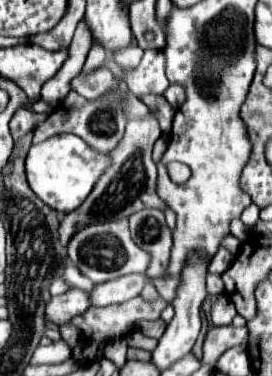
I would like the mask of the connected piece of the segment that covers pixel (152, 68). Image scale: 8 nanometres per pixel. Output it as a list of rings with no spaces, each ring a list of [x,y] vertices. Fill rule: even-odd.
[[[145,50],[143,65],[131,75],[127,75],[125,81],[131,81],[131,91],[135,95],[143,95],[143,93],[163,95],[169,87],[167,77],[163,73],[163,50]]]

